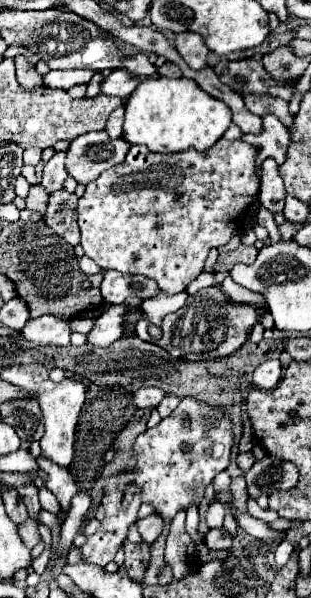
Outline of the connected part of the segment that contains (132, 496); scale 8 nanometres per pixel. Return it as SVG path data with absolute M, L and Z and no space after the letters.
M129 469L129 471L117 473L111 479L107 479L107 483L103 487L103 501L101 501L101 505L105 507L105 519L101 521L99 531L95 535L91 535L85 545L81 545L81 555L85 557L85 561L105 567L109 561L113 561L117 549L127 539L127 531L137 521L137 511L139 511L139 507L143 503L141 493L137 493L137 487L133 485L135 473L137 473L135 469Z

